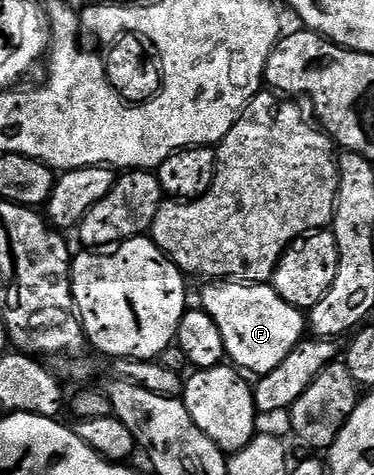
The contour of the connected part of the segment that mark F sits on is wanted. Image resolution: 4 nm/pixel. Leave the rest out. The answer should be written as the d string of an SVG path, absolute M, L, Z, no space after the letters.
M216 281L204 286L201 308L221 330L230 364L244 374L262 375L275 370L308 332L309 321L304 310L285 303L274 284Z

